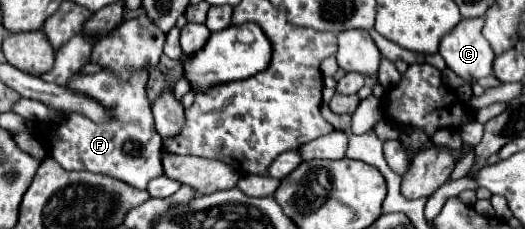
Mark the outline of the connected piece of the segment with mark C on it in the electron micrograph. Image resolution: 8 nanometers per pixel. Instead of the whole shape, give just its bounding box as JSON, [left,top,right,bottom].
[439,19,493,83]

